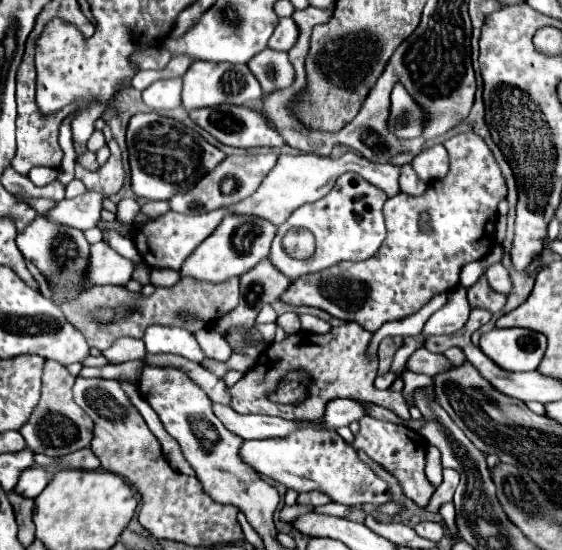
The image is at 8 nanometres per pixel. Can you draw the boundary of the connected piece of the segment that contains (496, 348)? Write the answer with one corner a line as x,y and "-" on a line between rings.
492,328
482,334
480,350
504,370
528,372
540,364
546,336
528,328

